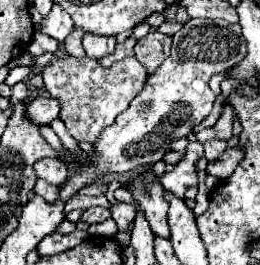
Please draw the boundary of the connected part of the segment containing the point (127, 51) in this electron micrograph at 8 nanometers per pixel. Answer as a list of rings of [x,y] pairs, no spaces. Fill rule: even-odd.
[[[129,37],[127,41],[123,41],[123,43],[117,43],[117,47],[115,47],[115,53],[113,55],[109,55],[109,57],[103,57],[101,59],[101,65],[103,67],[109,67],[109,65],[113,65],[113,63],[117,63],[117,61],[123,61],[125,57],[133,57],[133,47],[135,47],[135,39],[133,37]]]

